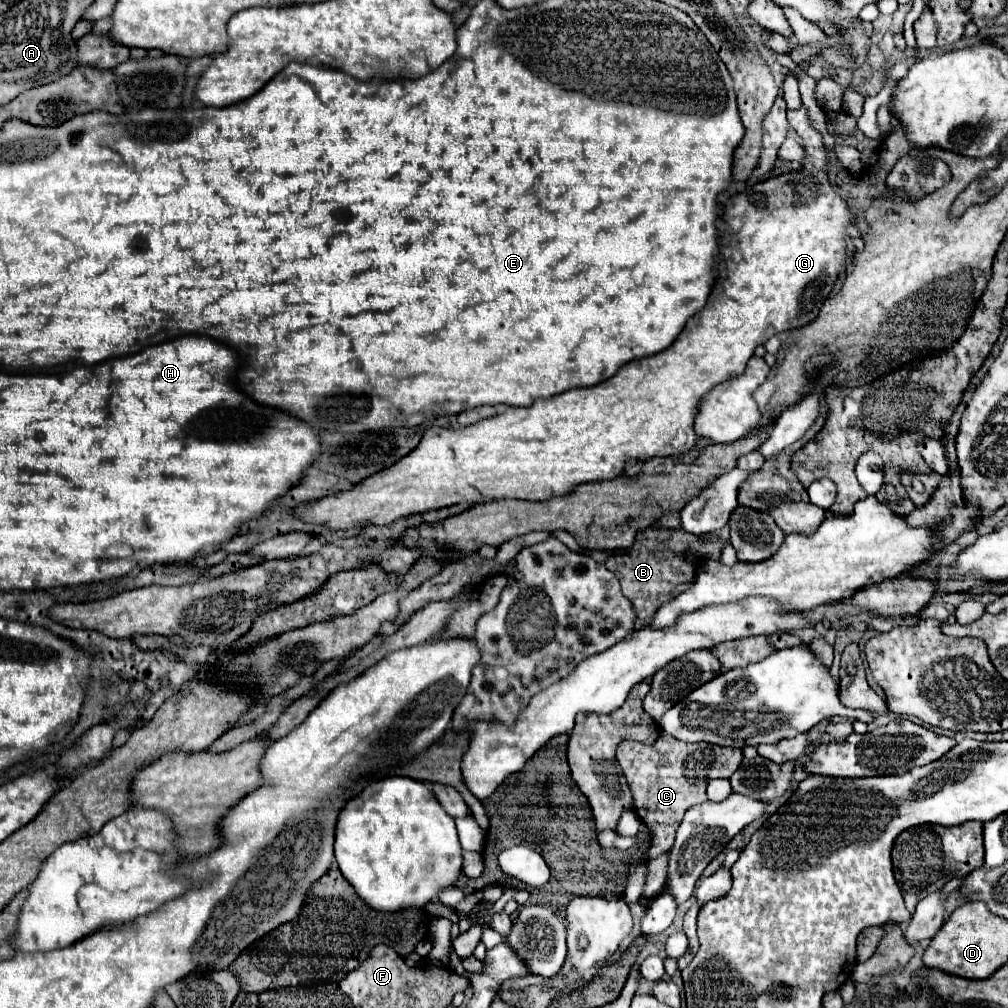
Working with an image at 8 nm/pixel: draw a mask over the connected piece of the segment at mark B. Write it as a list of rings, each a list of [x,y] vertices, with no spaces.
[[[650,526],[642,532],[636,534],[634,544],[630,550],[622,554],[610,554],[610,558],[604,562],[608,570],[616,574],[616,578],[622,584],[622,590],[626,598],[632,602],[632,608],[636,610],[636,618],[640,622],[652,622],[654,614],[658,608],[666,602],[670,602],[676,592],[682,588],[678,584],[692,582],[696,576],[696,566],[694,562],[700,558],[710,558],[710,560],[720,560],[724,540],[714,536],[714,534],[704,534],[704,536],[694,536],[682,528],[660,528],[660,526]]]

